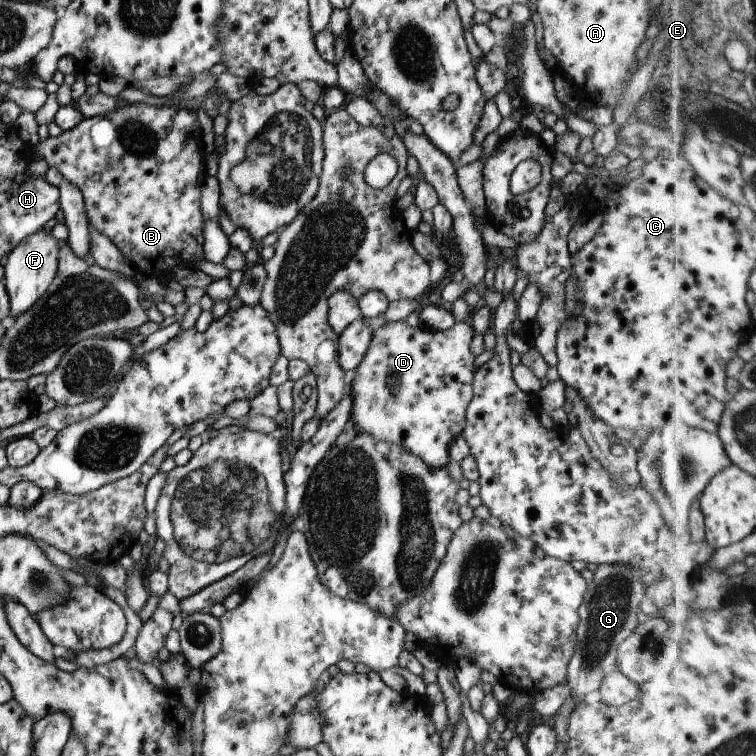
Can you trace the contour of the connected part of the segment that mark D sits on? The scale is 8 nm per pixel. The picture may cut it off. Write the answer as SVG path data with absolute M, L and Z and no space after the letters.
M400 321L386 322L386 326L378 327L373 332L374 336L372 337L371 345L365 352L363 359L360 360L359 366L351 375L347 376L347 379L351 382L349 386L352 397L352 410L349 418L356 429L356 434L360 431L361 433L369 434L377 441L399 444L404 450L414 453L420 460L423 460L423 463L427 464L431 469L444 467L448 463L448 449L451 442L462 432L466 407L472 398L472 379L476 373L475 357L470 352L470 343L474 334L472 328L461 321L457 321L447 331L438 332L431 331L429 328L422 326L422 324L418 328L411 328L405 321Z

